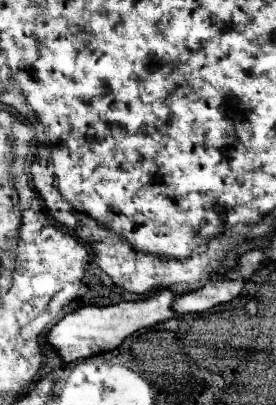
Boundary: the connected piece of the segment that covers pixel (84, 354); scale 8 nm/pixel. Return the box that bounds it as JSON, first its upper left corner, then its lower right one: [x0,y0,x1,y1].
[46,290,174,362]

